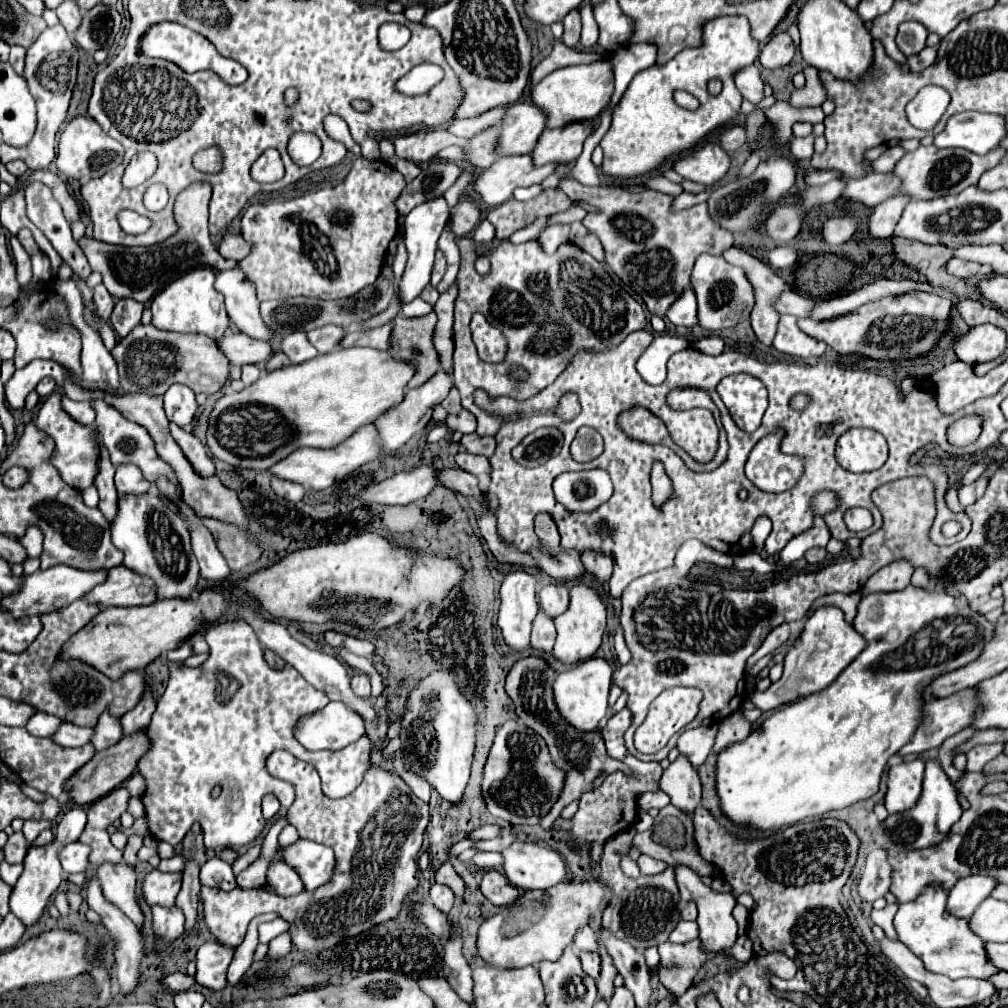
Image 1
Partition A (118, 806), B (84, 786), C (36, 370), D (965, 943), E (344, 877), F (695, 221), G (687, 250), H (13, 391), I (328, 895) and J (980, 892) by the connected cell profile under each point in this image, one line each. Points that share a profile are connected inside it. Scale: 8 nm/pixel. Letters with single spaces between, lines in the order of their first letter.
A
B
C H
D
E I
F G
J

